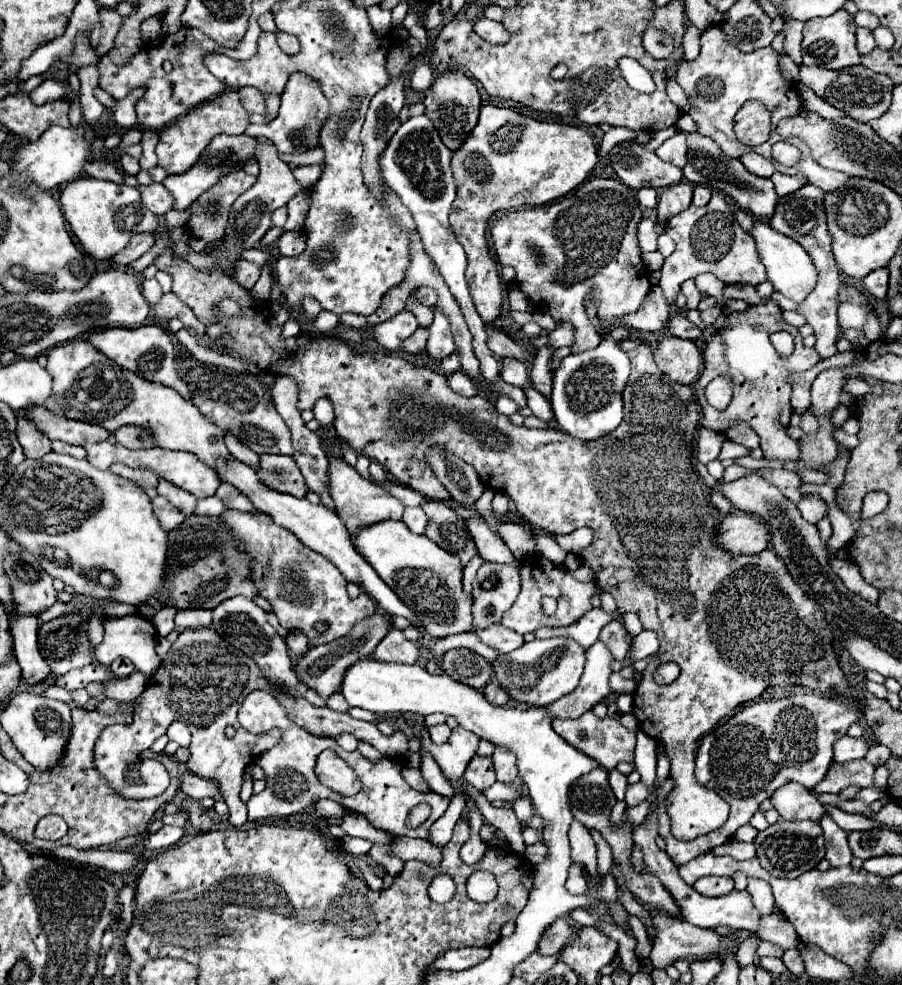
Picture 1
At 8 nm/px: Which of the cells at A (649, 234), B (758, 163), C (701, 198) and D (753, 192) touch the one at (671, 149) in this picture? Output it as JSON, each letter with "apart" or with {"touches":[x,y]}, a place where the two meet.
{"A":"apart","B":"apart","C":"apart","D":{"touches":[686,149]}}

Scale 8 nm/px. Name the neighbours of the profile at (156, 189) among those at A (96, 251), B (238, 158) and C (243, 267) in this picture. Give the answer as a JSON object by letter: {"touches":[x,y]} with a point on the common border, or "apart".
{"A":{"touches":[145,206]},"B":{"touches":[170,193]},"C":"apart"}

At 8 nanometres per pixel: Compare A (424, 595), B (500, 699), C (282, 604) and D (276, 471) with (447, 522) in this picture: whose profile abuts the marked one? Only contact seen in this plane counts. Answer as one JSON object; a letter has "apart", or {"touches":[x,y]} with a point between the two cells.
{"A":{"touches":[444,548]},"B":"apart","C":"apart","D":"apart"}

